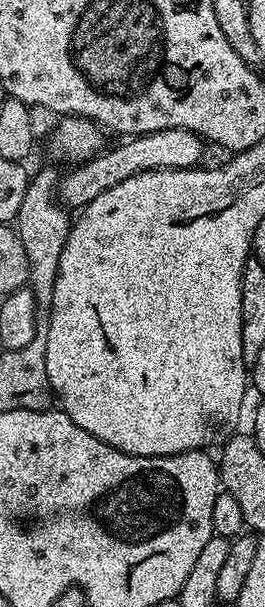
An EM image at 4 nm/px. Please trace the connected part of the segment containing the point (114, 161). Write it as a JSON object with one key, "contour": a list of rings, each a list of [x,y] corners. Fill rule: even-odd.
{"contour":[[[168,128],[158,132],[147,132],[144,136],[126,139],[118,148],[102,150],[92,160],[84,161],[72,167],[67,176],[59,180],[59,196],[64,207],[69,210],[83,210],[92,200],[99,198],[103,190],[119,186],[123,178],[131,178],[140,172],[156,168],[196,168],[202,163],[201,147],[203,141],[195,132],[186,128]]]}

